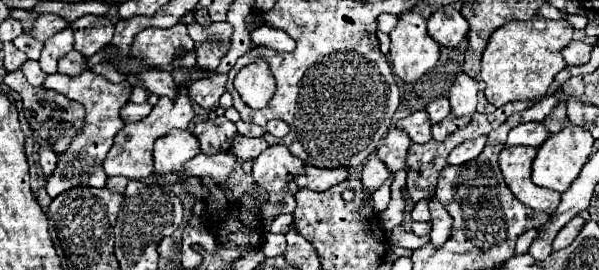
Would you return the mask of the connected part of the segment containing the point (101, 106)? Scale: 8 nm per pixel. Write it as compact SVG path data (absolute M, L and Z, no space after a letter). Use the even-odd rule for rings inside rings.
M85 71L79 77L65 77L61 73L53 73L45 79L43 87L59 91L59 93L67 95L69 99L75 99L75 101L83 103L83 107L87 111L85 127L71 141L69 149L65 153L61 153L59 159L57 159L57 167L55 167L53 175L49 177L49 181L47 181L47 193L51 197L57 197L59 193L63 193L71 187L81 187L81 185L105 187L107 175L103 171L103 159L109 153L109 149L113 145L113 137L117 135L117 131L121 131L125 127L119 111L131 97L131 89L133 89L131 83L129 81L111 83L103 75L97 75L93 71Z

